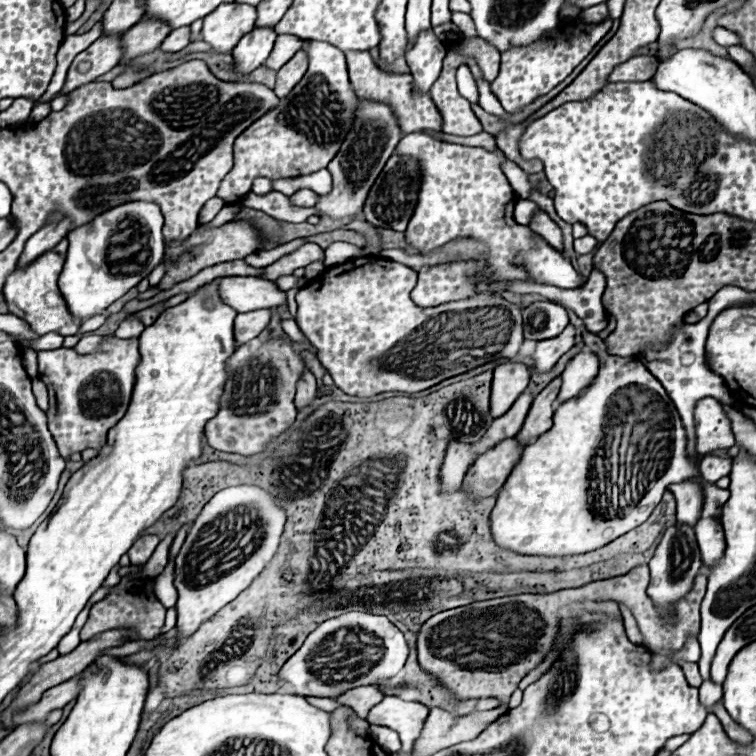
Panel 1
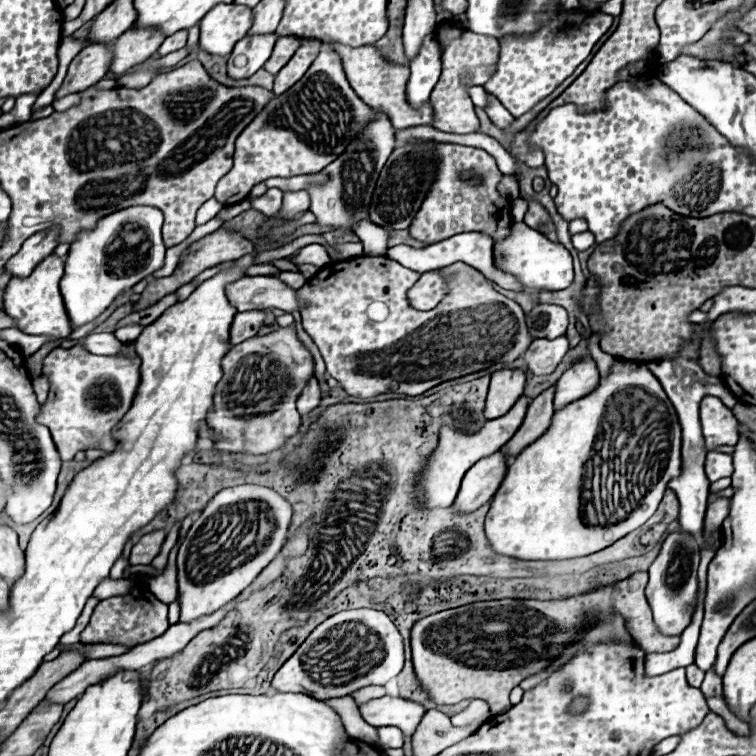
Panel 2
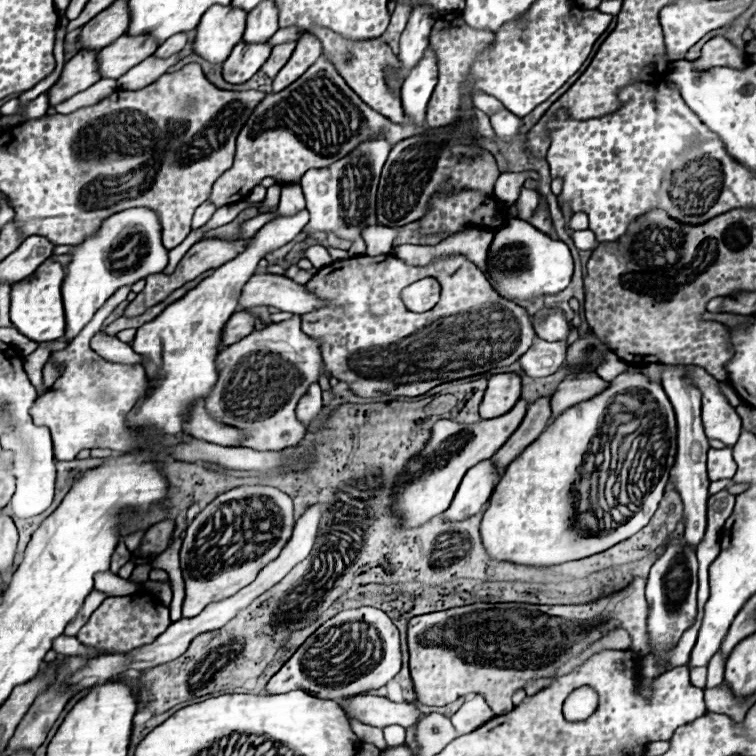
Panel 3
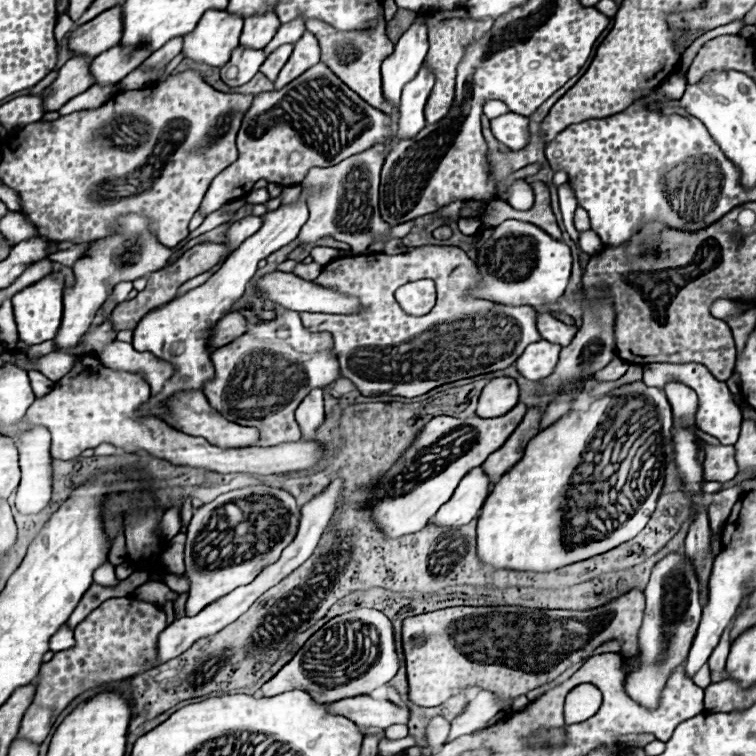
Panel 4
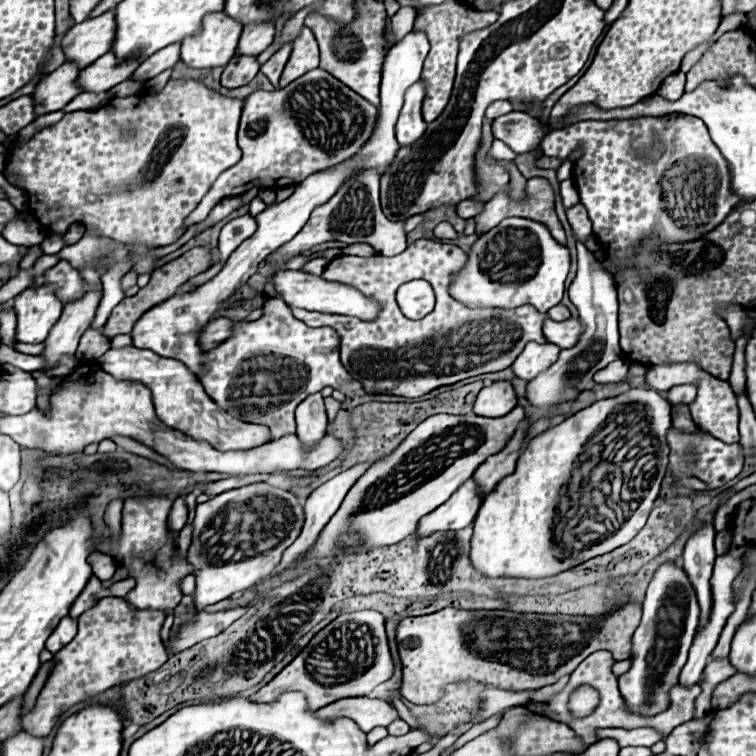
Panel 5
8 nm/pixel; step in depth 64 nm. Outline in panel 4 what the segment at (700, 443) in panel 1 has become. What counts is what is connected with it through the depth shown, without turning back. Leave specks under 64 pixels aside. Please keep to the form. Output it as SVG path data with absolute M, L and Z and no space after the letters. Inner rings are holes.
M646 364L644 366L644 384L646 386L664 388L672 380L676 380L680 384L686 384L686 386L696 390L696 394L698 394L696 426L702 432L718 438L720 444L736 444L738 432L740 432L742 412L740 412L740 406L732 400L732 394L728 390L728 386L720 384L720 380L716 380L702 364Z

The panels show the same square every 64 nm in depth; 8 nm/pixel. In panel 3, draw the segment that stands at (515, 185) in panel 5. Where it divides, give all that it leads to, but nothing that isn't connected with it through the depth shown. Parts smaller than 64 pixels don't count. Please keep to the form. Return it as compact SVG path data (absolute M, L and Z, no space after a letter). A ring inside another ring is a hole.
M522 186L518 200L516 200L516 208L524 220L528 220L528 216L536 210L536 204L538 204L538 192Z

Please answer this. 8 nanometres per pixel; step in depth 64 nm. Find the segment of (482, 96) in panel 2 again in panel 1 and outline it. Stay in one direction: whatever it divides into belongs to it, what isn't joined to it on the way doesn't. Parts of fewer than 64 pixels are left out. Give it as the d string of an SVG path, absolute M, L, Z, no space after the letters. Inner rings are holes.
M460 66L456 78L458 78L458 90L460 90L460 94L464 98L468 98L472 104L478 104L478 86L476 86L476 80L474 80L470 68L468 66Z

